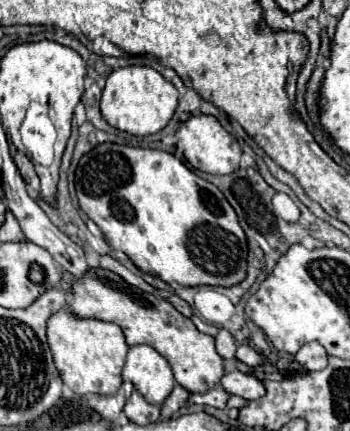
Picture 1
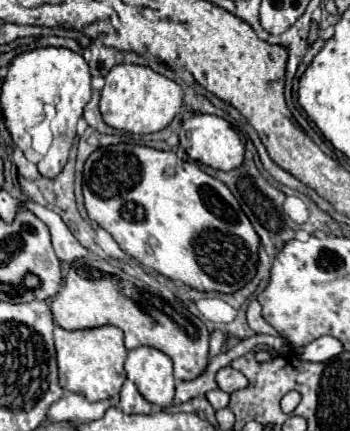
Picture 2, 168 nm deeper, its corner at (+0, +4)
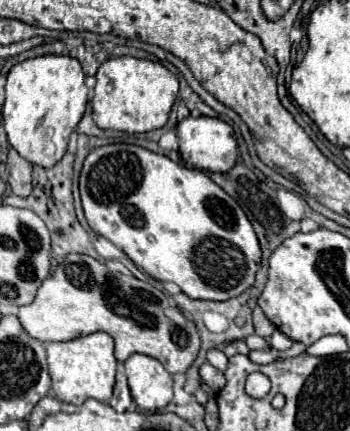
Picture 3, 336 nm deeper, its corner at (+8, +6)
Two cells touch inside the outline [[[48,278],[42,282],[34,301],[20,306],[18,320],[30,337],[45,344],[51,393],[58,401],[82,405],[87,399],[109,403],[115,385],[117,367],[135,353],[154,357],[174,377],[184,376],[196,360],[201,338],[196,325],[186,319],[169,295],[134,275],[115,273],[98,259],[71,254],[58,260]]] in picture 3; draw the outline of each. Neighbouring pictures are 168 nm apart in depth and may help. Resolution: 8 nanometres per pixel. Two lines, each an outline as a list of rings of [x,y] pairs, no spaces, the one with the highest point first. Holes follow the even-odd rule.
[[[71,254],[58,260],[42,282],[34,301],[20,306],[18,320],[30,337],[43,344],[65,342],[90,333],[108,333],[115,343],[118,365],[135,353],[154,357],[174,377],[184,376],[196,360],[201,338],[196,325],[186,319],[169,295],[134,275],[115,273],[98,259]]]
[[[94,332],[65,342],[45,344],[51,393],[58,401],[82,405],[87,399],[109,403],[119,366],[114,357],[114,339],[108,333]]]

